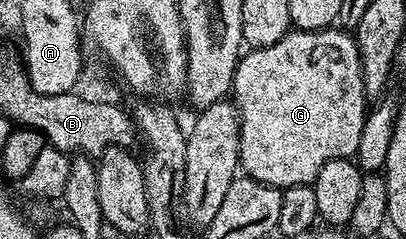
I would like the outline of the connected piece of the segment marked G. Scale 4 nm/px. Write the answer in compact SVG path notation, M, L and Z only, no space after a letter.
M337 26L317 32L290 30L271 46L246 51L235 70L231 100L241 115L240 171L252 180L282 190L296 184L312 185L327 162L347 160L357 154L367 101L356 39Z

